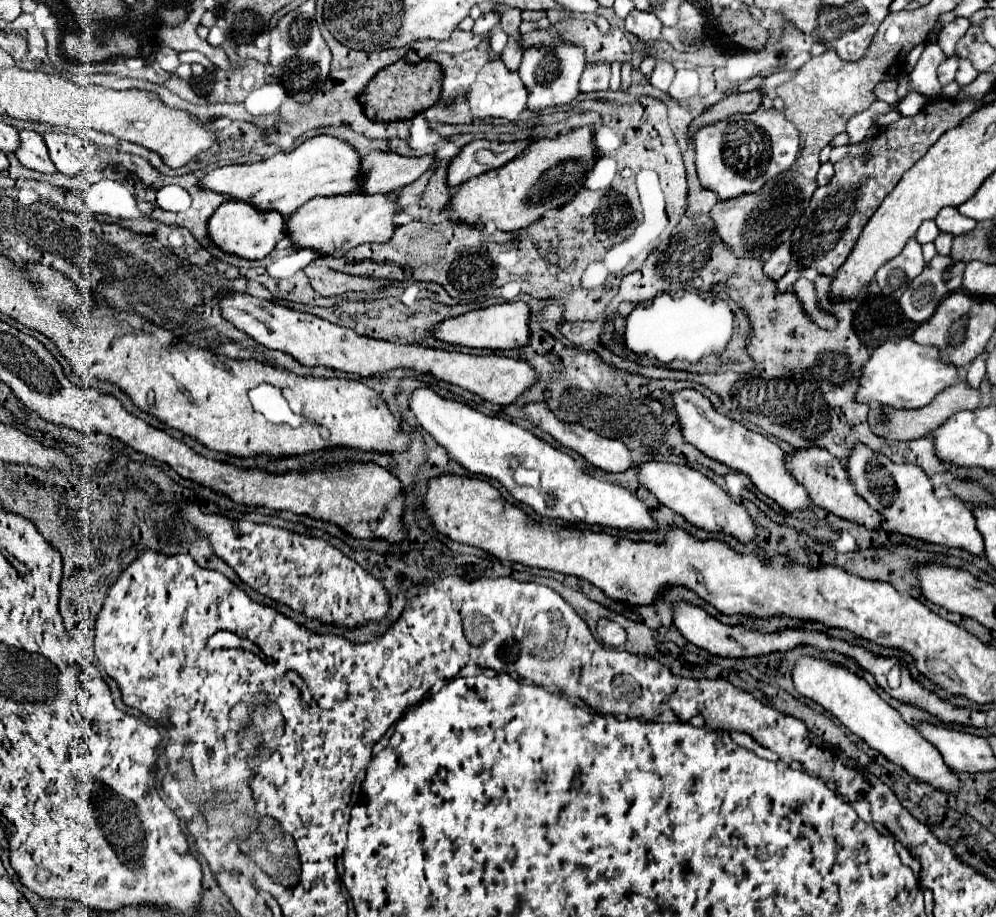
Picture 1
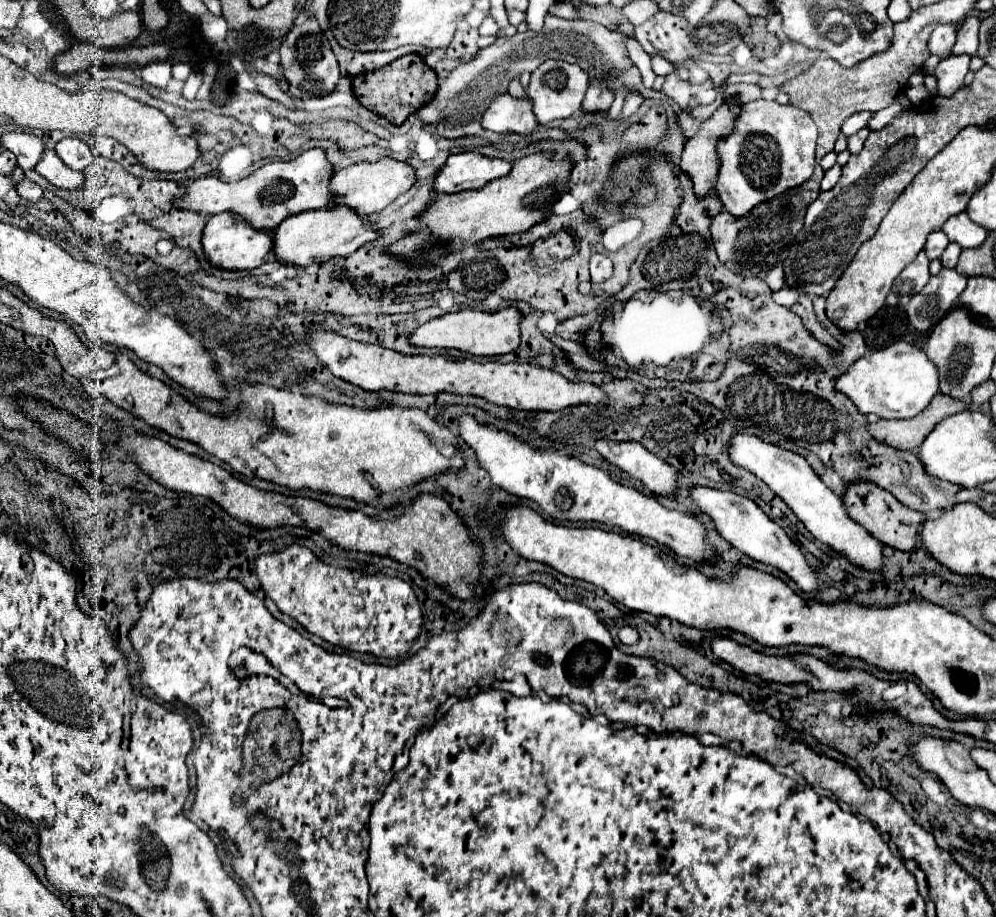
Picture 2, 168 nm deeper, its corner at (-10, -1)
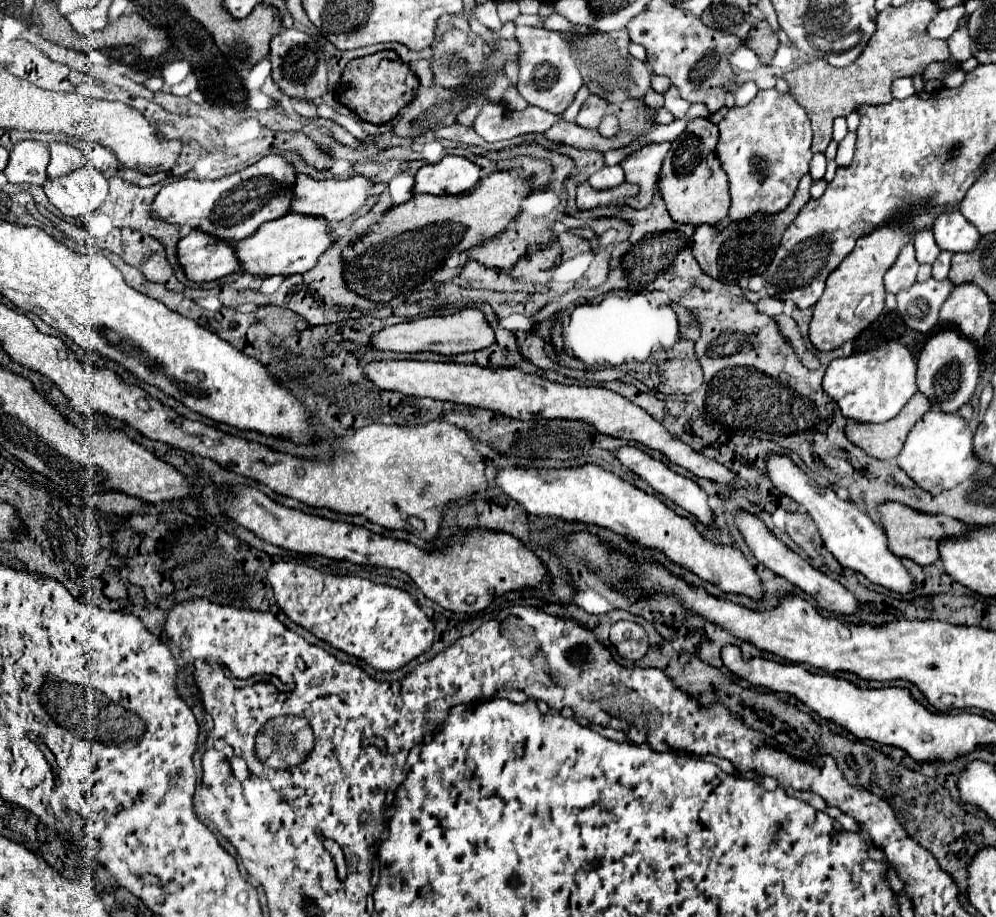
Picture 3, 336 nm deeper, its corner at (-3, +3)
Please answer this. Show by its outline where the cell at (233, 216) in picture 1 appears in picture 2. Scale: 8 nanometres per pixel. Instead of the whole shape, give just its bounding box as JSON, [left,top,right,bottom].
[202,213,274,269]

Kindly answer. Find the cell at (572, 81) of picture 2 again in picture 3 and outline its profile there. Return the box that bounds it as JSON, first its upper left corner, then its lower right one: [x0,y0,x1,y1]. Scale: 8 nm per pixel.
[515,27,583,115]

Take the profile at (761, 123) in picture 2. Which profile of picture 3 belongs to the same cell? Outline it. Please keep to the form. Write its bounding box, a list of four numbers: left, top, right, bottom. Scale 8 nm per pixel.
[717,89,811,221]

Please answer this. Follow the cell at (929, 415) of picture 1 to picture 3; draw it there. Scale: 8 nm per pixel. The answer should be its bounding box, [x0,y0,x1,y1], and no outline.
[845,393,931,461]

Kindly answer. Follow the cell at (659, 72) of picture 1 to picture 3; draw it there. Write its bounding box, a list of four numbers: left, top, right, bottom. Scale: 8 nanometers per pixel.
[665,87,691,119]

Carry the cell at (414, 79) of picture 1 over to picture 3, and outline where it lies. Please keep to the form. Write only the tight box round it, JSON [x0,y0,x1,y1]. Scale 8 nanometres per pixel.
[335,51,417,125]

